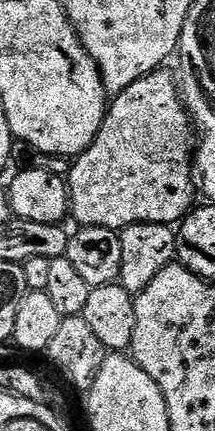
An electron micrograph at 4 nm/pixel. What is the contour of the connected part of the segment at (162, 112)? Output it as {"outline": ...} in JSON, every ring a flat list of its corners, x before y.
{"outline":[[161,67,154,73,148,73,142,79,130,83,126,91,115,94,94,143,71,162,66,180,70,217,77,221,77,226,106,227,117,231,138,223,175,226,192,212,192,200,196,193,198,197,198,185,194,180,198,130,184,105,177,78,172,78,166,70]]}

